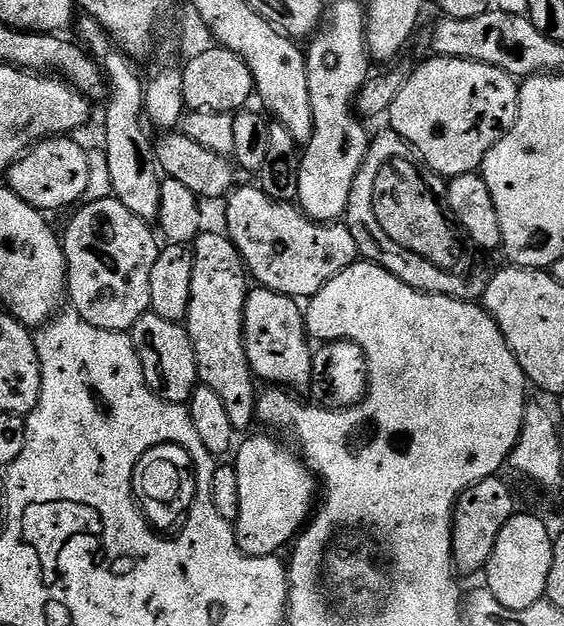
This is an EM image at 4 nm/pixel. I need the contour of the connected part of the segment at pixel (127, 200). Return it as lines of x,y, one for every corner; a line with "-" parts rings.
84,18
79,24
79,39
86,45
92,59
100,65
100,71
106,81
108,105
104,108
102,150
106,154
106,166
110,166
112,196
122,202
122,206
126,206
130,214
149,222
159,221
162,173
160,165
156,162
153,141
148,141
149,129
146,127
144,111
145,81
141,73
140,76
136,73
136,68
132,65
135,64
133,57
105,32
100,23
91,18

